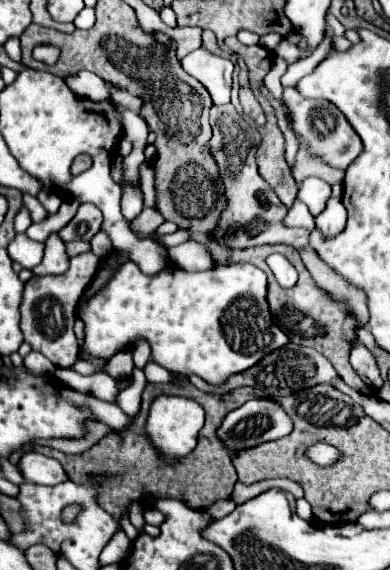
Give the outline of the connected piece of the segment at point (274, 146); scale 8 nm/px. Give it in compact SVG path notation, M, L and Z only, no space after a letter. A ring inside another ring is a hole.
M258 91L256 95L267 117L267 124L260 133L262 145L256 153L256 159L260 161L260 173L266 177L266 181L270 181L278 199L284 205L292 205L296 199L296 181L284 158L285 139L268 99Z

